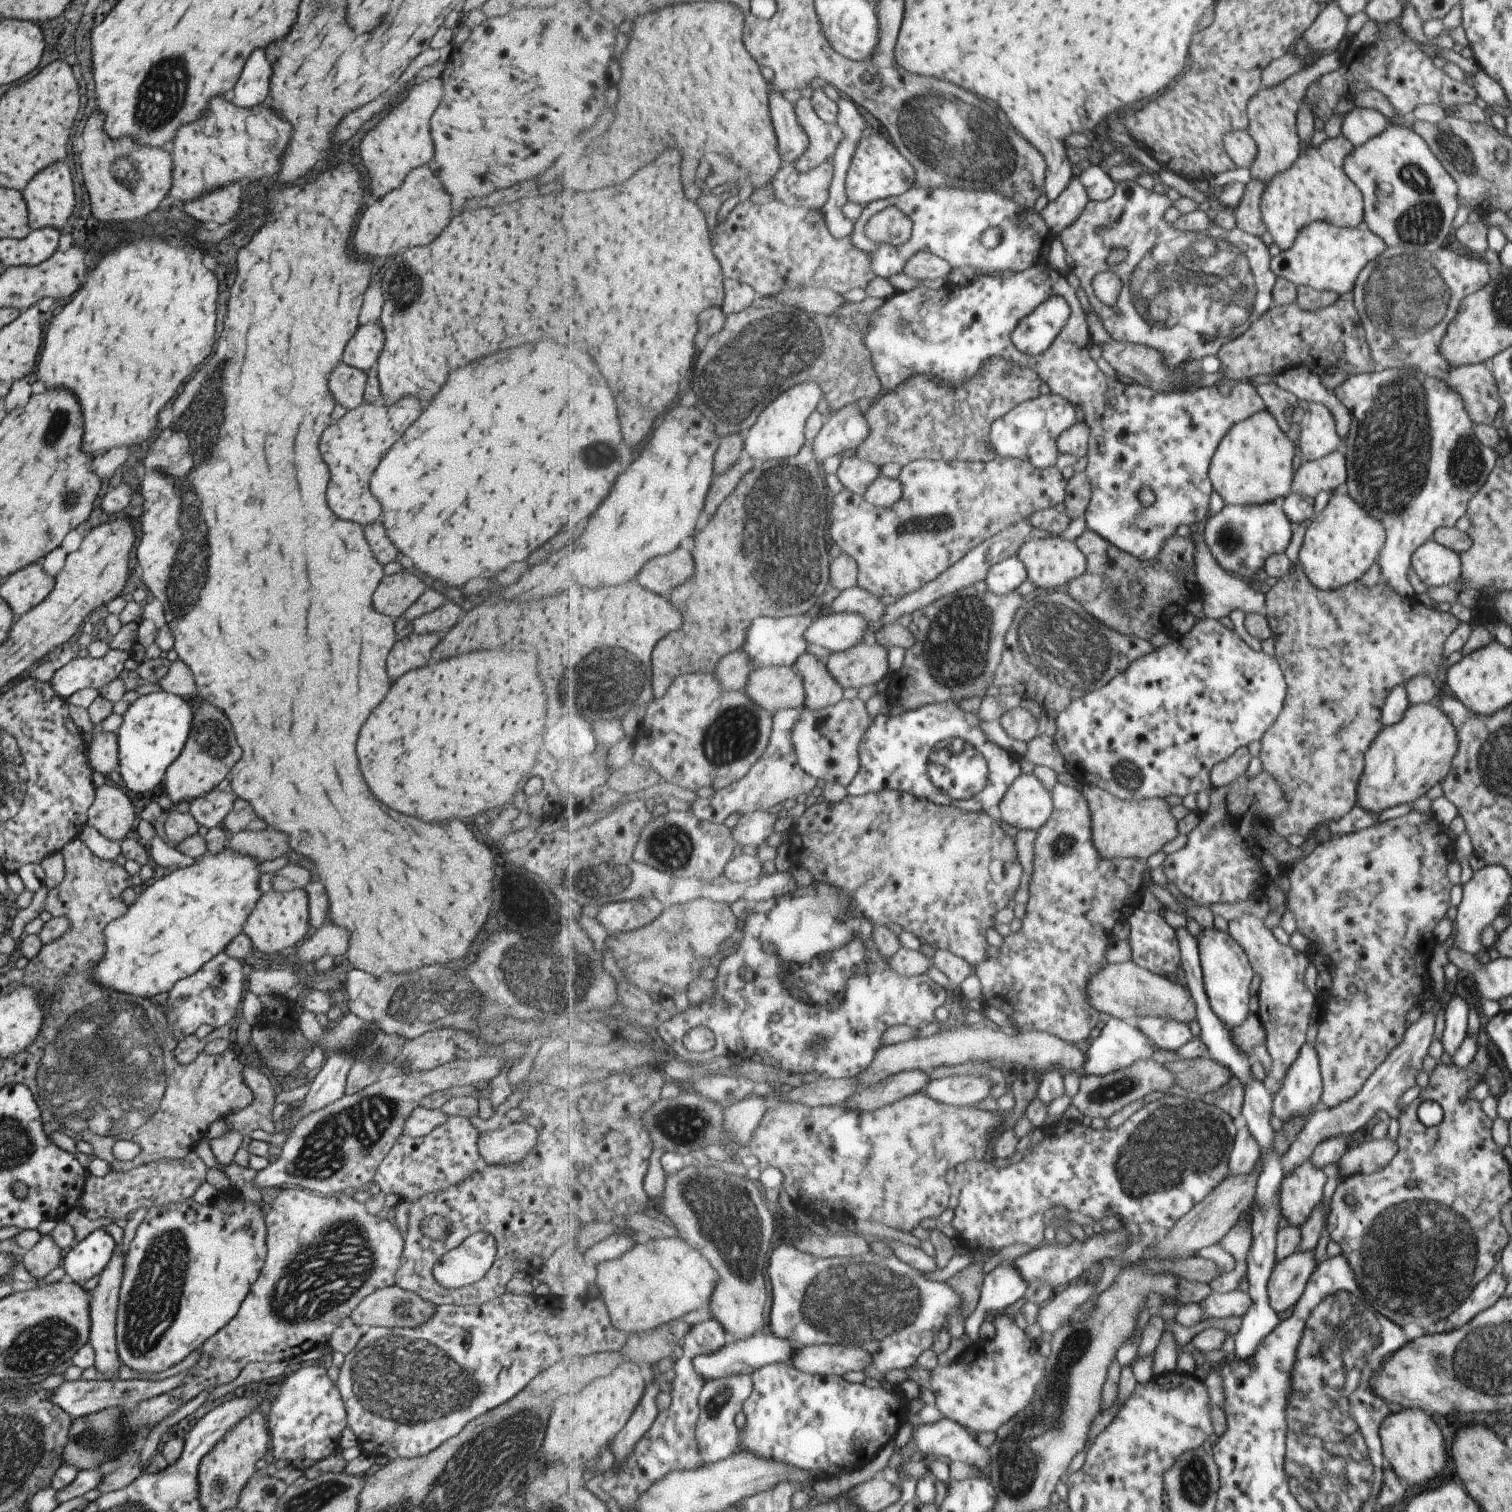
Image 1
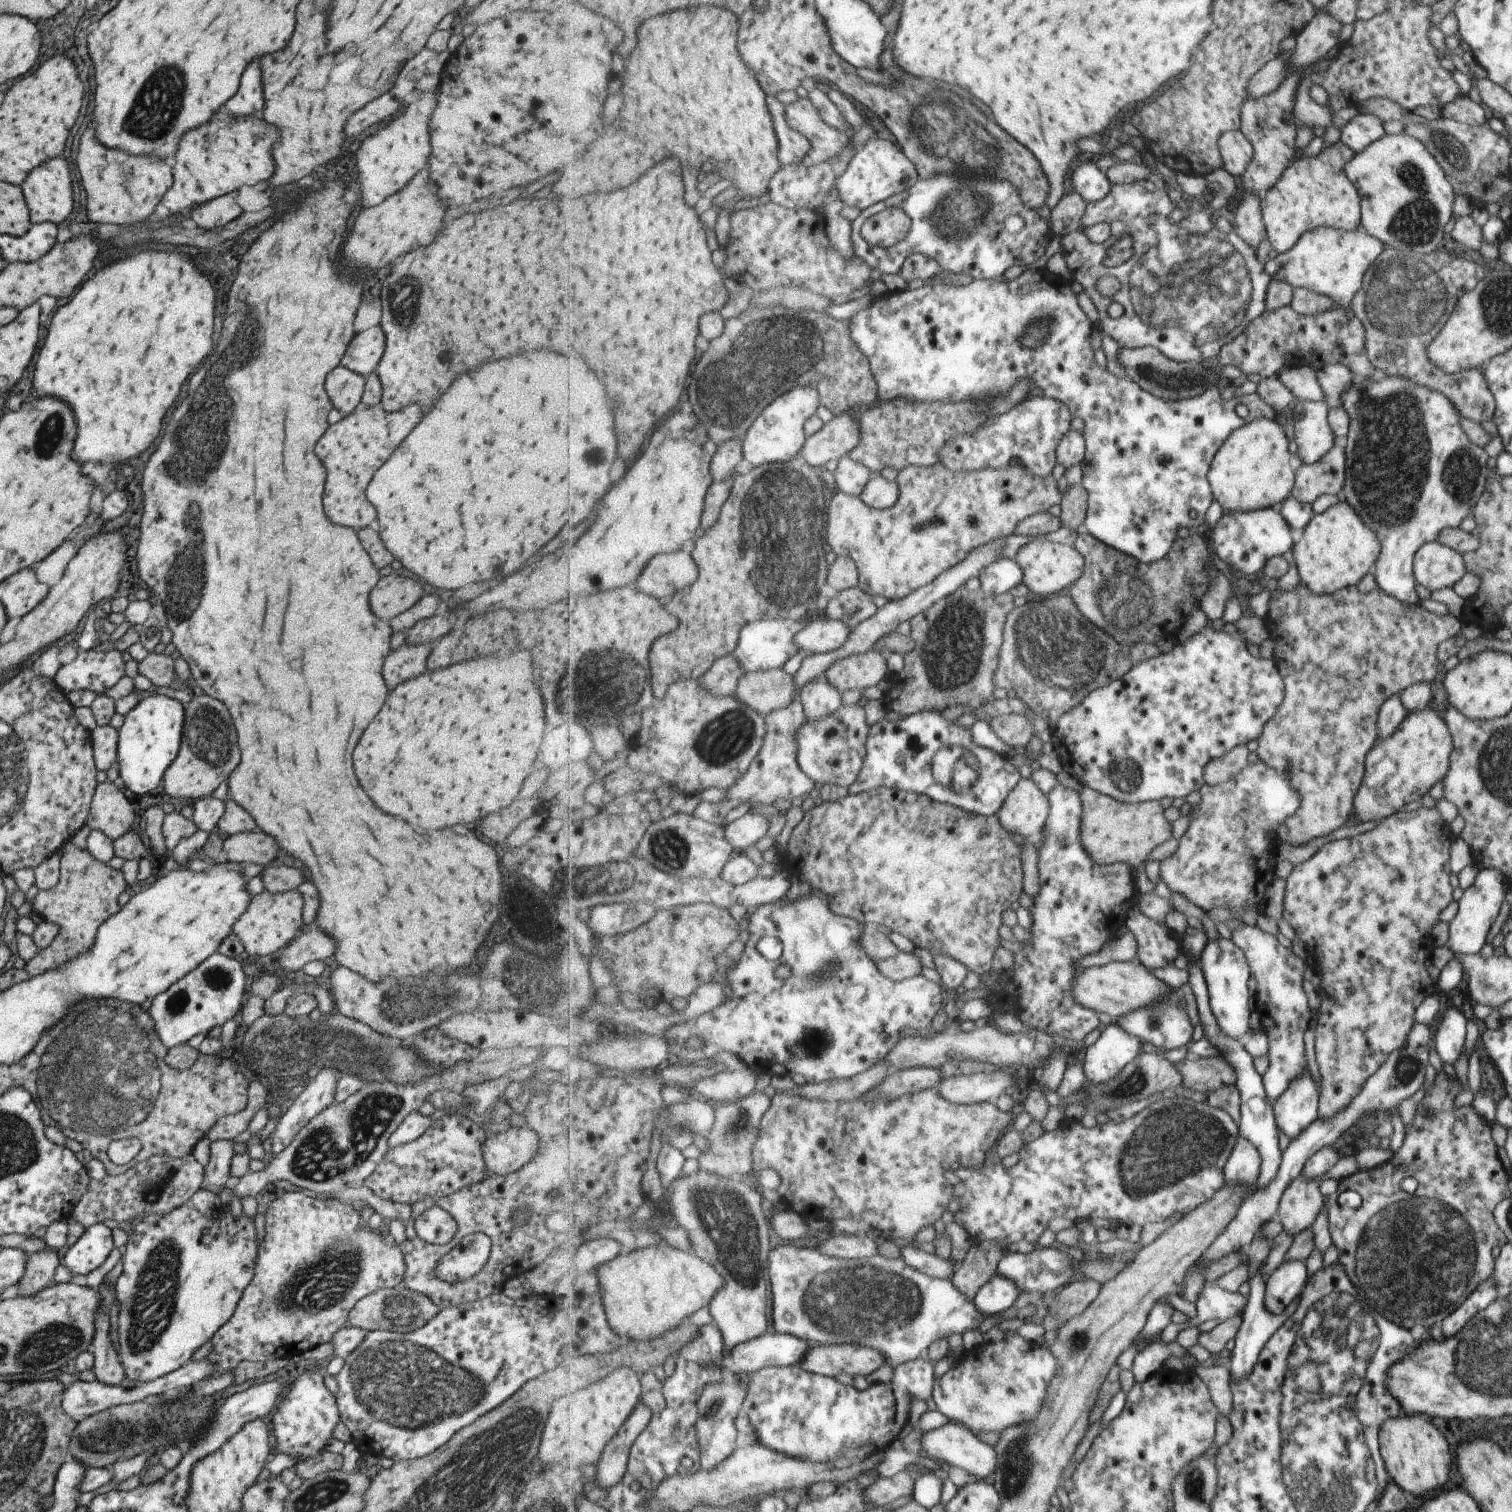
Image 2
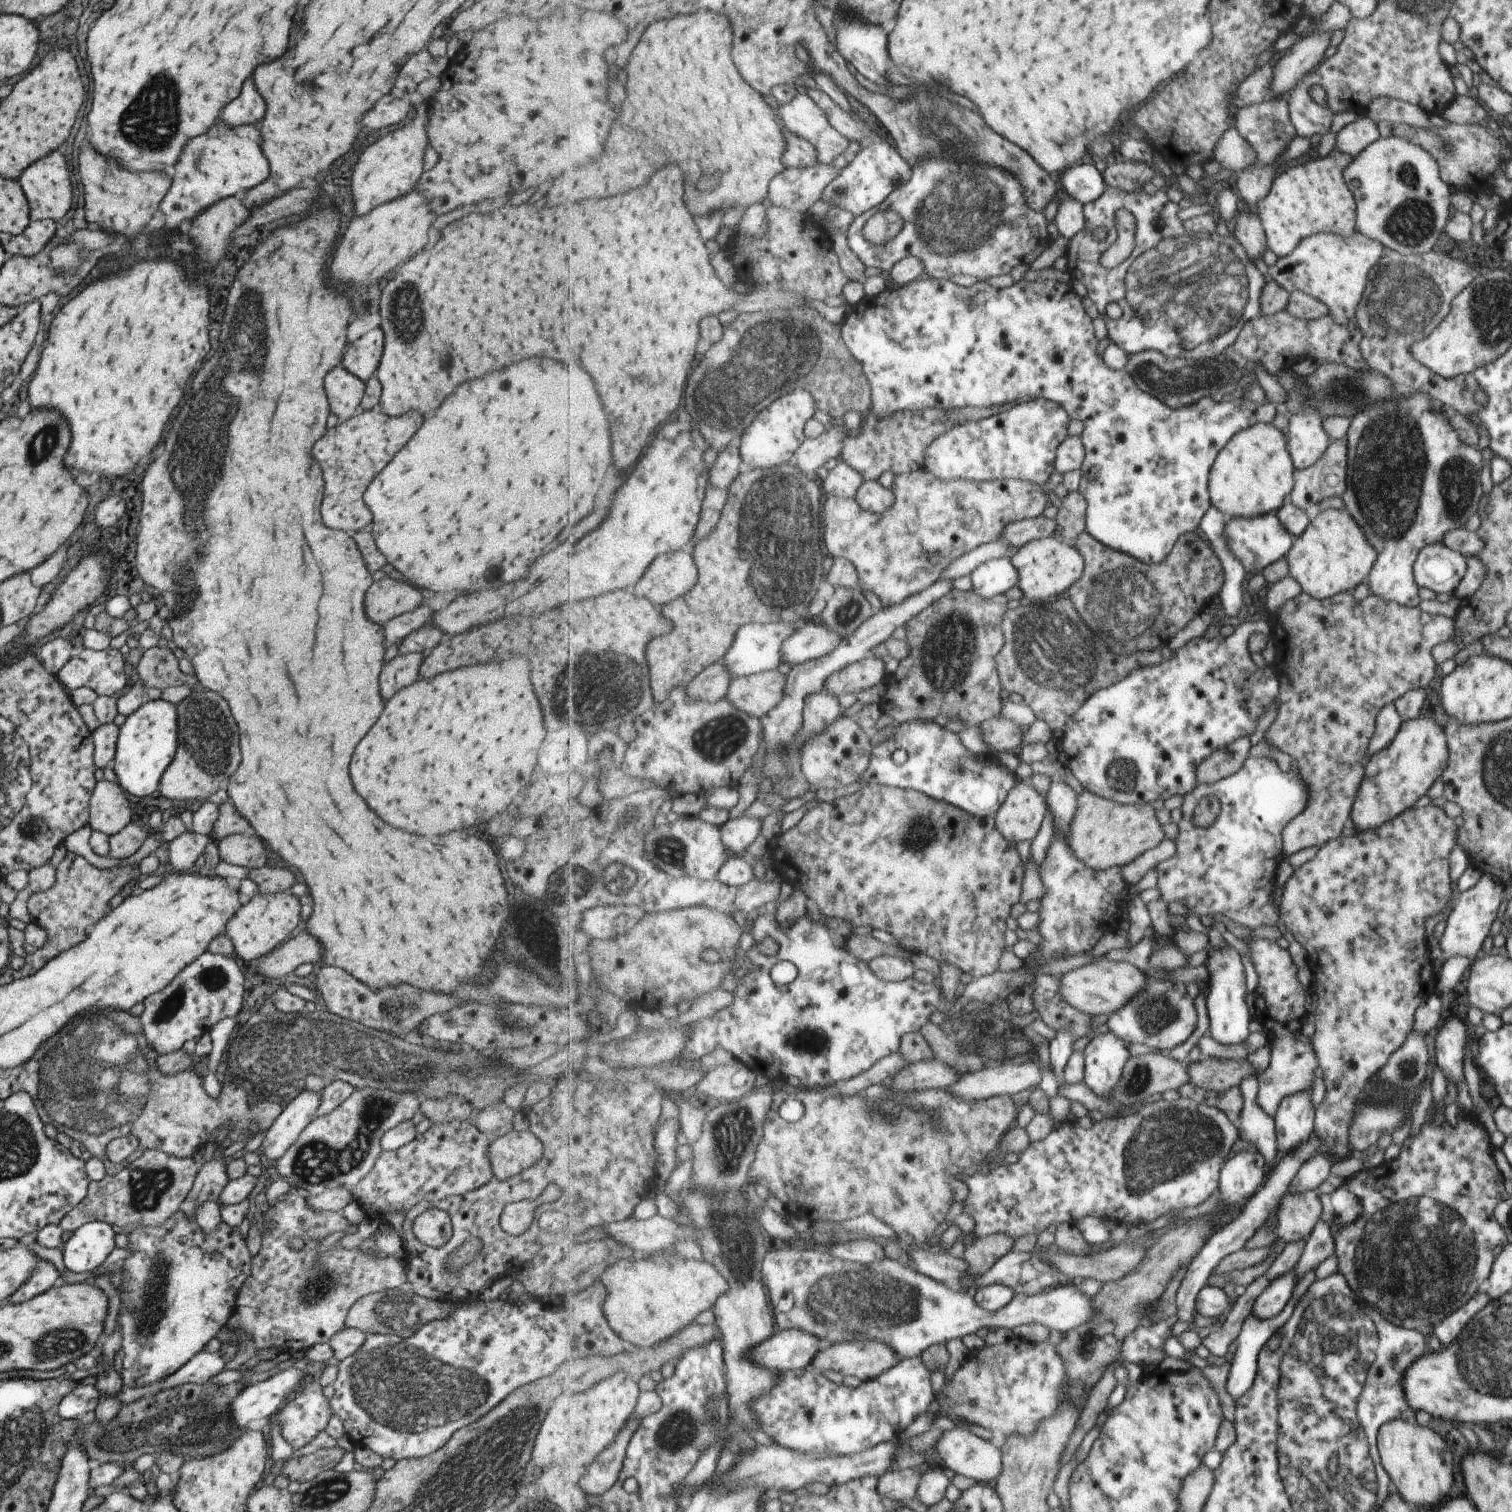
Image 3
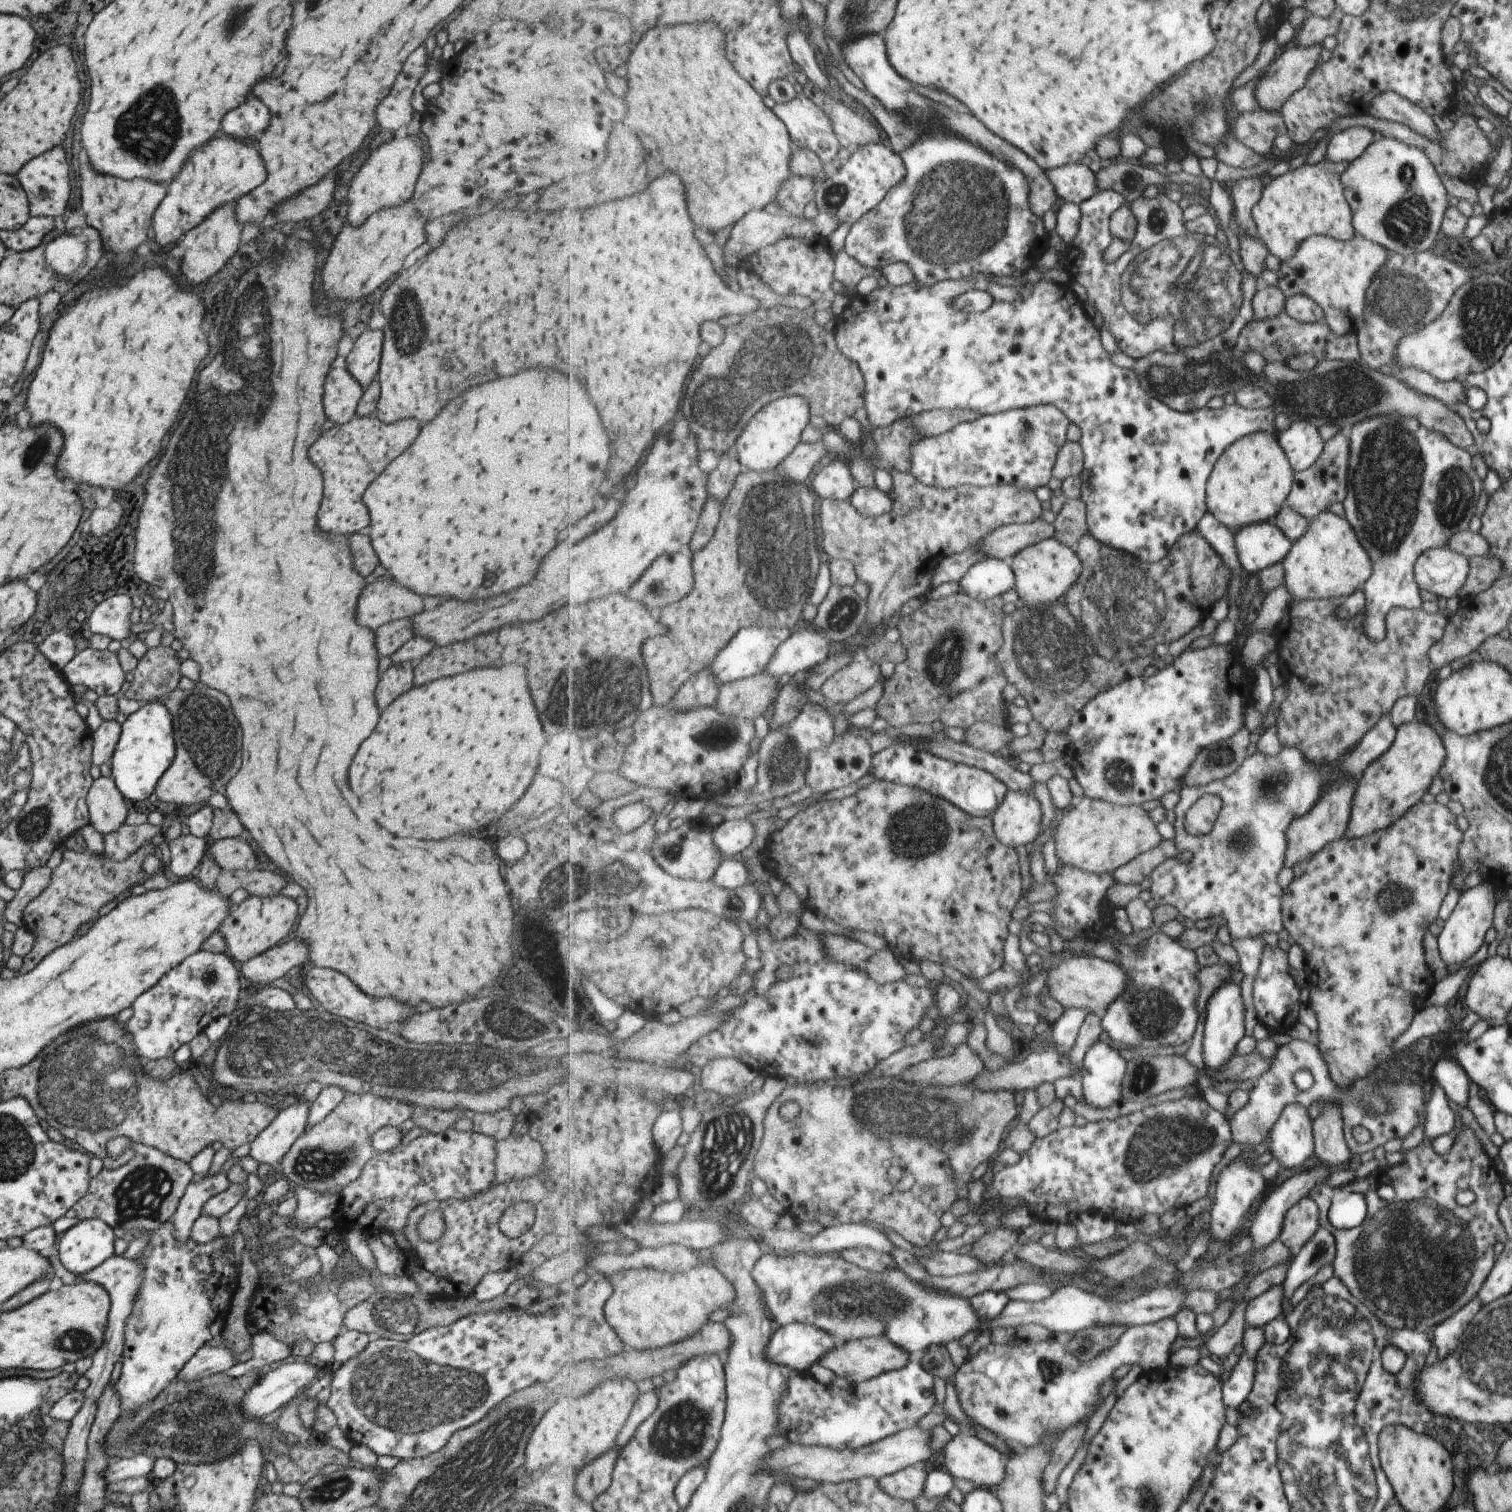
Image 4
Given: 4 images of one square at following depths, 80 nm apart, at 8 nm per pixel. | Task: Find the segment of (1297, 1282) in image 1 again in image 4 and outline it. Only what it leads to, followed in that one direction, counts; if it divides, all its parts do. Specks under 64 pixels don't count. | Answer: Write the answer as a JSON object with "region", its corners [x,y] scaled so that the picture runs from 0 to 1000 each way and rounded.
{"region":[[[847,850],[841,851],[837,854],[833,858],[829,858],[824,863],[823,868],[823,877],[835,878],[841,873],[845,872],[847,868],[849,855]]]}

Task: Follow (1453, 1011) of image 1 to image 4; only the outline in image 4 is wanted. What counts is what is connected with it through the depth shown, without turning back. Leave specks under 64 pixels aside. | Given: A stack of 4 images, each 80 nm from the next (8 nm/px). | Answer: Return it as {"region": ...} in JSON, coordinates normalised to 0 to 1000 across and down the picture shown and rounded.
{"region":[[[956,692],[954,696],[950,701],[949,705],[948,705],[948,712],[949,716],[953,718],[953,721],[956,722],[956,725],[957,727],[961,728],[965,732],[969,732],[972,728],[972,722],[971,722],[971,712],[969,711],[968,707],[961,701],[958,697],[956,697]]]}

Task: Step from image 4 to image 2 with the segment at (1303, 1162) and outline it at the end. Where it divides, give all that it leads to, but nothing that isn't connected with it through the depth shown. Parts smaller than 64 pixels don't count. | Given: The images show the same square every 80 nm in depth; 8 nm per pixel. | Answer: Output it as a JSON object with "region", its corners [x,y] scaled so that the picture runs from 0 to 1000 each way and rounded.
{"region":[[[865,708],[855,714],[855,720],[849,722],[841,729],[841,738],[843,745],[853,754],[859,751],[870,739],[872,730],[871,718]]]}

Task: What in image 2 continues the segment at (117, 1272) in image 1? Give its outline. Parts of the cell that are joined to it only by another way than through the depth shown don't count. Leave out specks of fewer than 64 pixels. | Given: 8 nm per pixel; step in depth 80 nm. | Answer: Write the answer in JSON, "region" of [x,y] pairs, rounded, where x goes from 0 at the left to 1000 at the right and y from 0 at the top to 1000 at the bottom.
{"region":[[[67,848],[65,854],[65,858],[67,858],[67,864],[63,868],[63,882],[62,882],[59,892],[62,899],[61,906],[63,908],[63,913],[65,913],[69,917],[77,917],[83,911],[81,905],[72,886],[71,868],[77,857],[75,851],[72,851],[71,848]]]}

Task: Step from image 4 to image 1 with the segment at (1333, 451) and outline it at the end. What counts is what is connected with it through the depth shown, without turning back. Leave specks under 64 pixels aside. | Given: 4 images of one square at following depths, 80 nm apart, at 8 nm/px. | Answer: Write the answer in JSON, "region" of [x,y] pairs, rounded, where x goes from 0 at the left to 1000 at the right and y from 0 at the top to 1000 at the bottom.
{"region":[[[886,299],[868,305],[860,305],[858,313],[855,315],[854,324],[868,330],[872,325],[882,326],[892,317],[891,306]]]}

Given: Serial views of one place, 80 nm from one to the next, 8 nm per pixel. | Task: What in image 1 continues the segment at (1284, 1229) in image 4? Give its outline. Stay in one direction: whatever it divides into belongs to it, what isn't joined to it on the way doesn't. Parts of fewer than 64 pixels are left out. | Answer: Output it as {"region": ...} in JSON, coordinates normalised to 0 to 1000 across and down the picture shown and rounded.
{"region":[[[866,767],[860,769],[858,774],[851,776],[847,781],[846,802],[853,811],[858,811],[866,806],[874,792],[876,776],[867,771]]]}

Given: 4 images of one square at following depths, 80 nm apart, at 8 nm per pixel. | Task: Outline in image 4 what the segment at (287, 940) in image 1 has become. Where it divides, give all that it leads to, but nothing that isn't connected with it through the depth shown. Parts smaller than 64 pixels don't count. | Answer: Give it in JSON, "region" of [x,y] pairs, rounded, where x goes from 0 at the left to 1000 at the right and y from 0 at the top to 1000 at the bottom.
{"region":[[[165,593],[155,601],[151,602],[144,616],[149,623],[149,631],[155,636],[162,637],[178,627],[183,626],[194,614],[196,607],[196,598],[187,593]]]}

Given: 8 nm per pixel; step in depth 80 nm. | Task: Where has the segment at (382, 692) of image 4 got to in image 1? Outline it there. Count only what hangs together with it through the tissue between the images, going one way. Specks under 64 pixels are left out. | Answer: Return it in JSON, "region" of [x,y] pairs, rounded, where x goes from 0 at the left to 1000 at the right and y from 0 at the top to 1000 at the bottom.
{"region":[[[271,418],[268,422],[263,423],[256,434],[255,443],[259,450],[265,447],[269,443],[278,442],[282,439],[285,430],[289,427],[292,420],[290,419],[273,419]]]}

